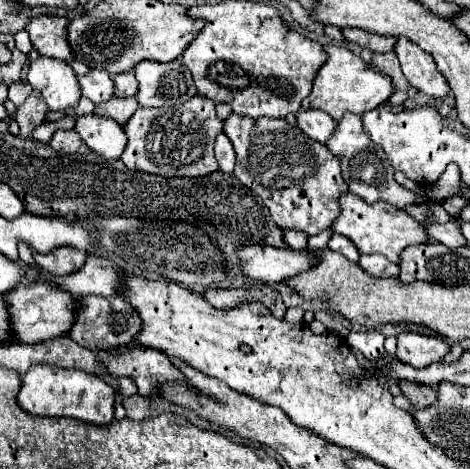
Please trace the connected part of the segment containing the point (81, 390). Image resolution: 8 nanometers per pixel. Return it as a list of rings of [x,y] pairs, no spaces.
[[[37,364],[23,376],[17,402],[25,412],[33,416],[65,416],[95,426],[105,426],[113,422],[115,390],[97,374],[89,374],[77,368],[53,368],[51,364]]]

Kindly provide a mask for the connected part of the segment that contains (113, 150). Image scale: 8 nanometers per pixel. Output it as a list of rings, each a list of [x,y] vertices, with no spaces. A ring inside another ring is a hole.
[[[81,116],[75,124],[75,130],[81,134],[85,144],[109,158],[119,158],[127,146],[127,134],[123,126],[119,126],[115,120],[101,118],[101,116]]]

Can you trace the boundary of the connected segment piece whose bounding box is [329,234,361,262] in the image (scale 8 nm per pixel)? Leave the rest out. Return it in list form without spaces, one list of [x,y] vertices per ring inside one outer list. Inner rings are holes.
[[[333,234],[333,236],[331,236],[329,248],[335,250],[335,252],[341,252],[343,256],[347,256],[347,258],[353,260],[353,262],[357,262],[359,256],[361,256],[361,252],[357,250],[357,246],[351,244],[351,240],[349,240],[347,236],[341,236],[341,234]]]

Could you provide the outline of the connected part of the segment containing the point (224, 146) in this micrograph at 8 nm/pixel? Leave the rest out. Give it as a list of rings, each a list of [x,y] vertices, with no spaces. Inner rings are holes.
[[[223,132],[215,140],[215,158],[217,158],[219,168],[223,172],[233,172],[233,168],[235,168],[235,150],[233,150],[231,140]]]

